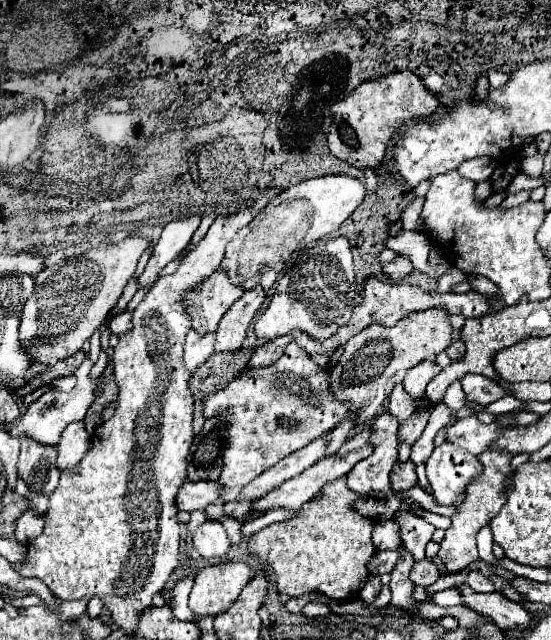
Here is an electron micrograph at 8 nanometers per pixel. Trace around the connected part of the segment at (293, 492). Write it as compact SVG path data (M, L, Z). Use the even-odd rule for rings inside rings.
M369 442L369 444L365 444L365 448L359 448L359 450L353 450L353 452L349 452L347 456L337 456L337 454L331 454L331 456L325 456L323 460L319 460L317 464L313 464L313 468L307 468L305 472L301 472L299 476L295 476L295 478L291 478L291 480L287 480L287 482L283 482L279 488L275 488L273 492L269 492L265 498L261 498L259 502L257 502L257 510L263 510L263 512L269 512L269 510L277 510L277 508L291 508L291 510L299 510L305 502L309 502L311 498L315 498L319 492L321 492L321 488L327 484L327 482L331 482L331 480L337 480L337 478L341 478L341 476L345 476L359 460L363 460L363 458L367 458L367 456L371 456L373 454L373 444Z

